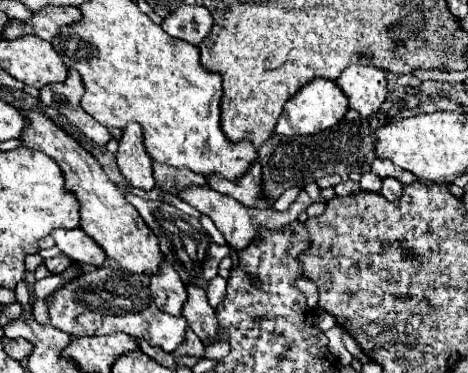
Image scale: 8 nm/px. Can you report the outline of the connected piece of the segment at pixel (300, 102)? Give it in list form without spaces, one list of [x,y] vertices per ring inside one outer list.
[[[314,78],[312,82],[304,84],[284,106],[282,116],[278,118],[276,132],[280,136],[310,136],[322,130],[332,128],[336,122],[344,118],[348,112],[348,96],[332,82],[324,78]]]

